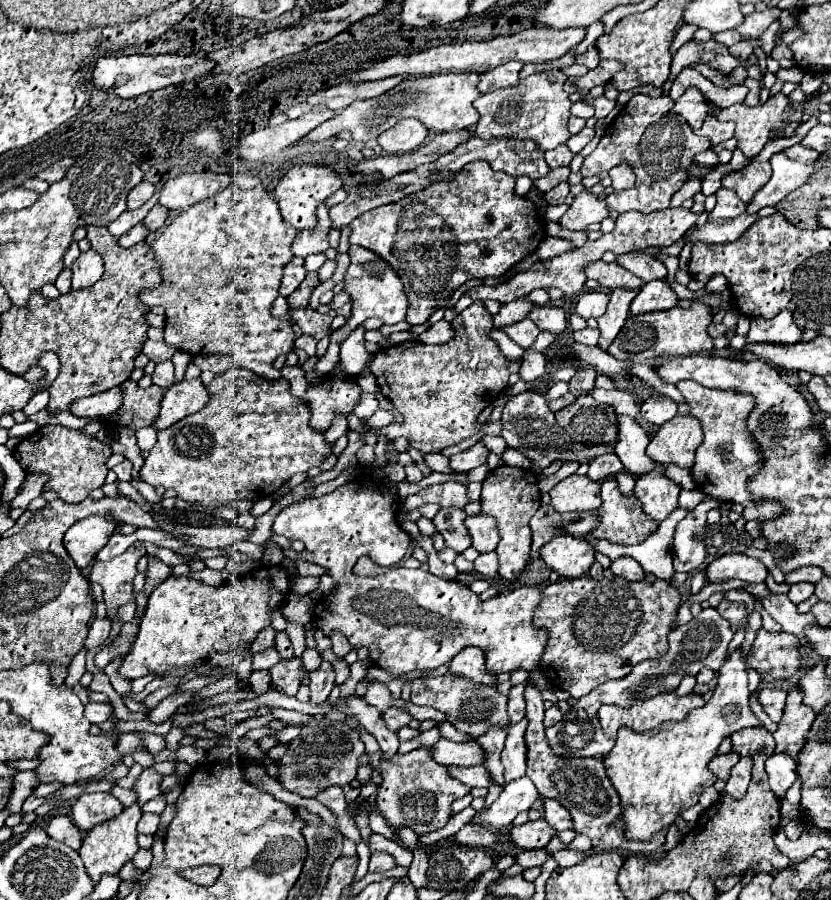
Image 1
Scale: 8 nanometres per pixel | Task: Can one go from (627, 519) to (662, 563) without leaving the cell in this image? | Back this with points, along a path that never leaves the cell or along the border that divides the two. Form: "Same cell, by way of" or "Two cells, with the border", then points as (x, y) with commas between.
Two cells, with the border (591, 534), (596, 539), (603, 539), (613, 544), (625, 546), (637, 545), (638, 543), (644, 541), (644, 539), (647, 539), (659, 527), (659, 524)

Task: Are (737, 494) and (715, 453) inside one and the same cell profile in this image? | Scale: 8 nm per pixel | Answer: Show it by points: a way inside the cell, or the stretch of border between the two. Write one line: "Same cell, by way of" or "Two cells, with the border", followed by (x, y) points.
Same cell, by way of (724, 474)

